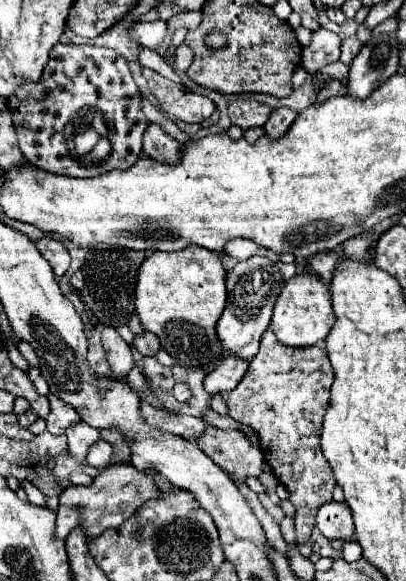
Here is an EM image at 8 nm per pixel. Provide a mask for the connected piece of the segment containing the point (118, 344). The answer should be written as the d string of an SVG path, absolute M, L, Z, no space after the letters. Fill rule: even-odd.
M105 325L101 331L101 341L107 353L107 361L115 373L115 379L121 379L123 375L127 375L133 367L133 353L131 347L121 339L121 335L117 333L117 327L113 325Z

